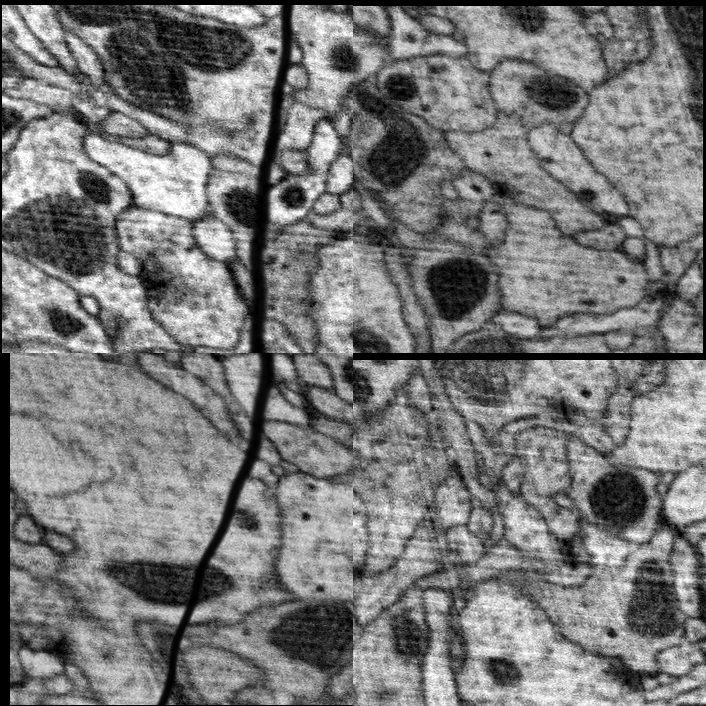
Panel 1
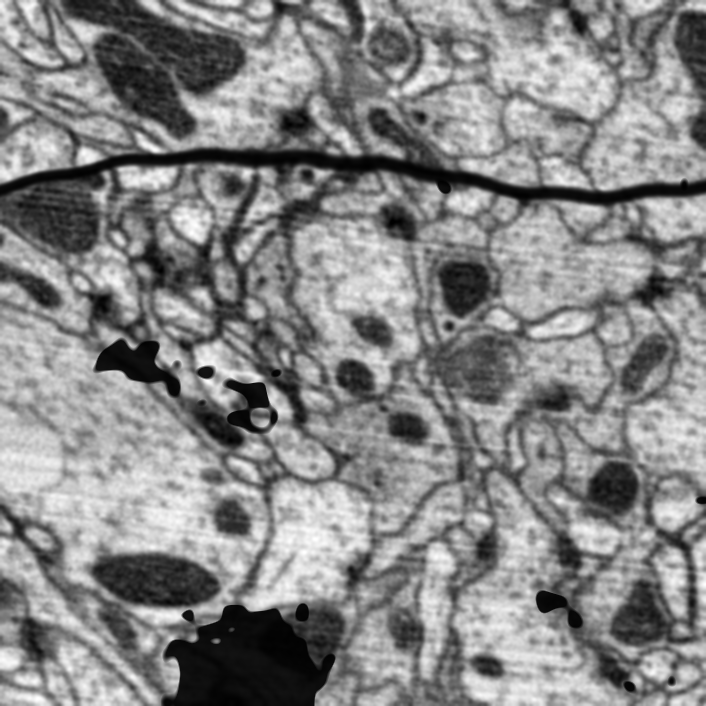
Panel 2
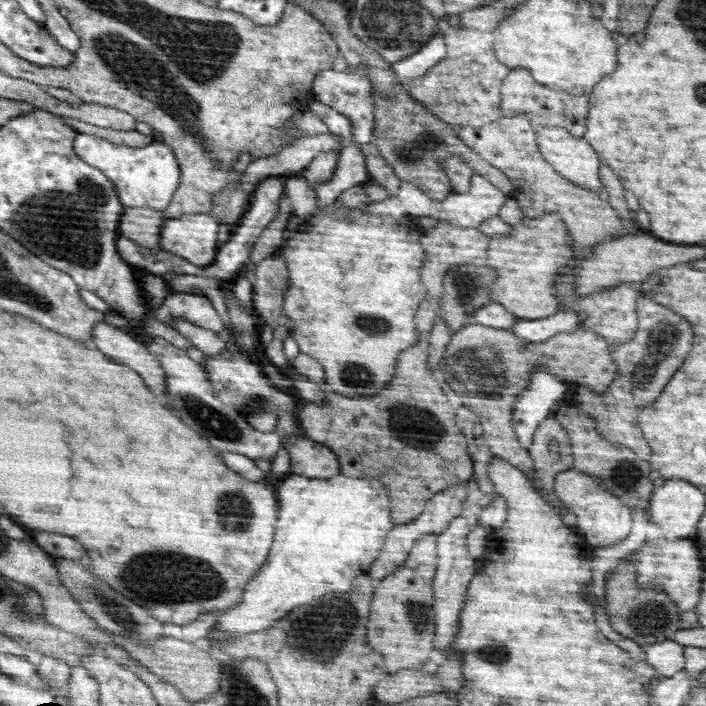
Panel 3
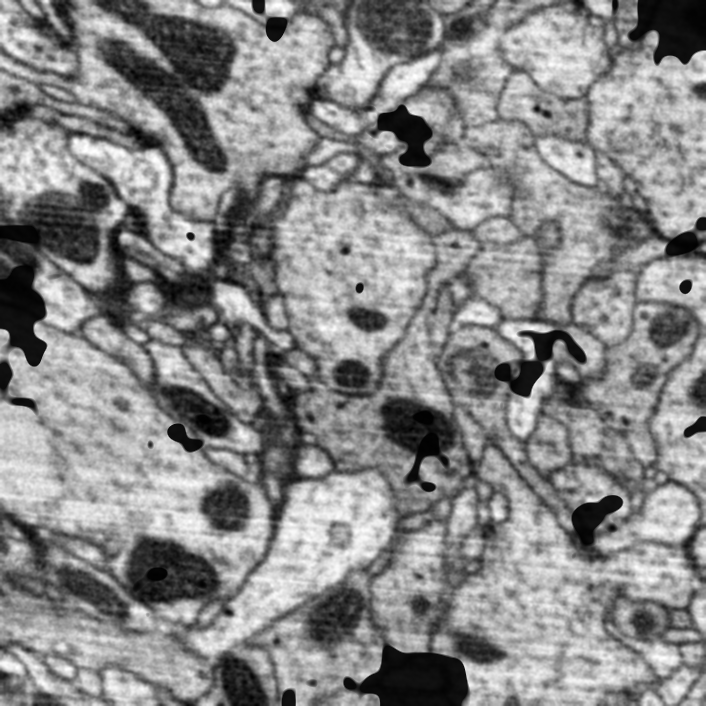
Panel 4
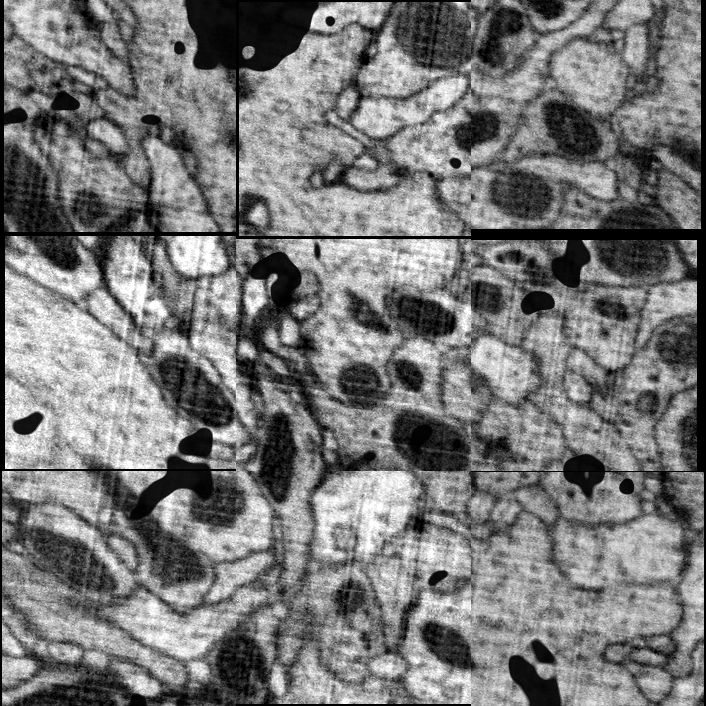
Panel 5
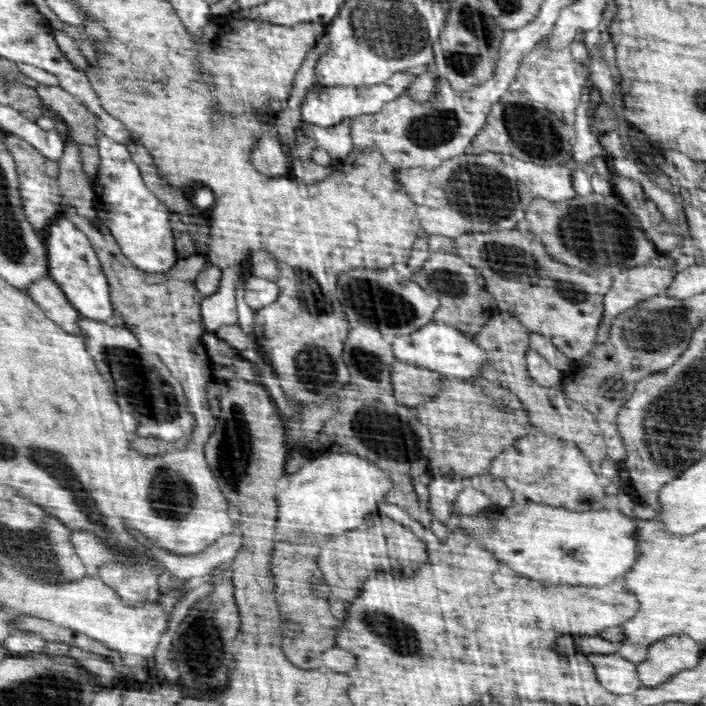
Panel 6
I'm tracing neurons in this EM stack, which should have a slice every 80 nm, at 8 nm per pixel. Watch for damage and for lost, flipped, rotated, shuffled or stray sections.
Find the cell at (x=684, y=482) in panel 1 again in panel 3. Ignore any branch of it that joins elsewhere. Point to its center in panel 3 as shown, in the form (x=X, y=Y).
(x=677, y=507)

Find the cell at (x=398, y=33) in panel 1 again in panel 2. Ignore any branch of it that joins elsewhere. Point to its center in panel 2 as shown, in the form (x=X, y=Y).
(x=436, y=67)

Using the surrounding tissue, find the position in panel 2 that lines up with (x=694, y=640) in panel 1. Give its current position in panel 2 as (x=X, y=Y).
(x=682, y=644)

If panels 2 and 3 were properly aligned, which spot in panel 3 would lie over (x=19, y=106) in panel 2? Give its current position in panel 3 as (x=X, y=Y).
(x=19, y=100)

